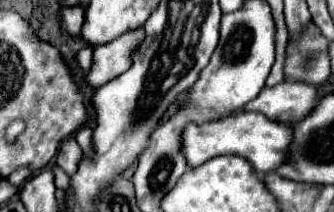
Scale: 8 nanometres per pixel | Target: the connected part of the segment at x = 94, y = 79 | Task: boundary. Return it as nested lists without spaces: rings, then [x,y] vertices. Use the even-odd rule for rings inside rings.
[[[138,28],[134,32],[126,32],[118,36],[108,44],[96,46],[92,66],[84,74],[84,82],[92,88],[100,88],[108,80],[116,78],[126,68],[130,68],[130,56],[142,44],[142,38],[144,38],[142,28]]]

